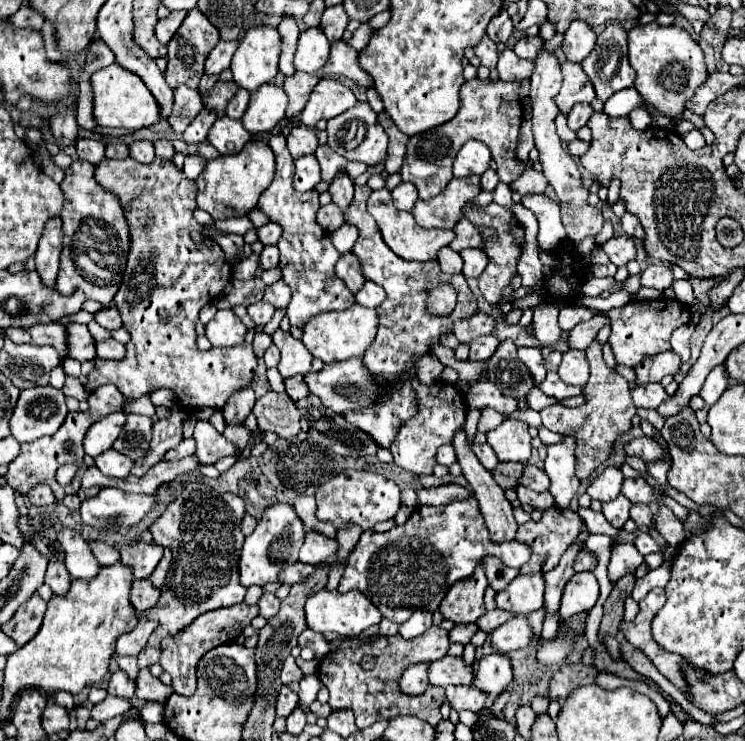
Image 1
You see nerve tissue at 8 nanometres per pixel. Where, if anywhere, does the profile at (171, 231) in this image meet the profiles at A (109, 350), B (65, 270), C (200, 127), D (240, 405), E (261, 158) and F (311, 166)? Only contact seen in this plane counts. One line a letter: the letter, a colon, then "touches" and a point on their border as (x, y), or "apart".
A: touches (114, 359)
B: touches (126, 226)
C: apart
D: touches (233, 394)
E: touches (196, 194)
F: apart

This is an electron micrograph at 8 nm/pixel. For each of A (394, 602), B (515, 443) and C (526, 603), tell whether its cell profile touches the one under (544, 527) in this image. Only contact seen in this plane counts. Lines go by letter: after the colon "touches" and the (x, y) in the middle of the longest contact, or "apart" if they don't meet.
A: touches (529, 549)
B: apart
C: touches (531, 573)

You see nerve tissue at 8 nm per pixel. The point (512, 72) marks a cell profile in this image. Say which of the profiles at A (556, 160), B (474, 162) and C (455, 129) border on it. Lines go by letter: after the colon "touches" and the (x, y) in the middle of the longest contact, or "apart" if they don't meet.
A: touches (532, 69)
B: apart
C: touches (508, 81)

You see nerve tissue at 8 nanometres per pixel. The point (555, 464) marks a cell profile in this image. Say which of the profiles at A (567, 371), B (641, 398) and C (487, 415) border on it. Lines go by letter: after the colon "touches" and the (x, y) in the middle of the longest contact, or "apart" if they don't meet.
A: apart
B: apart
C: apart

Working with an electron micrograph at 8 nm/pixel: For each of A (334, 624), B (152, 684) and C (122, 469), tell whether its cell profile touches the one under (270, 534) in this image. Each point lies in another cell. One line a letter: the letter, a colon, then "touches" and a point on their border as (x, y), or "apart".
A: apart
B: touches (238, 565)
C: apart

